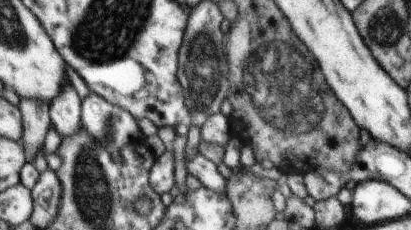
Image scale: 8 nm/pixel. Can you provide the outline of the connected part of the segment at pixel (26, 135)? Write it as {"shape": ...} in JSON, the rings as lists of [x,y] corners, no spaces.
{"shape":[[[21,99],[17,106],[23,117],[21,143],[24,145],[26,161],[32,164],[38,151],[43,149],[46,134],[51,126],[49,105],[41,101]]]}

